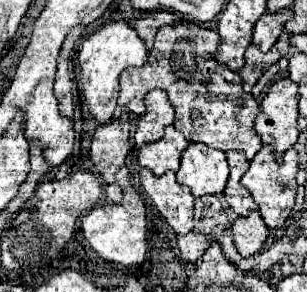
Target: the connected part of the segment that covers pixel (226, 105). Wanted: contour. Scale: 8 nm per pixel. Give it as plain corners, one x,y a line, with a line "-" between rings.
192,21
162,27
154,39
148,63
140,69
130,67
120,75
120,97
113,118
118,119
122,109
142,115
146,93
160,87
168,93
172,107
176,109
174,127
188,141
200,141
220,151
244,151
244,155
252,159
262,147
262,141
254,131
254,119
260,113
260,107
252,95
242,97
244,91
238,73
230,71
226,65
218,65
214,59
218,41
220,35
216,31
204,29

